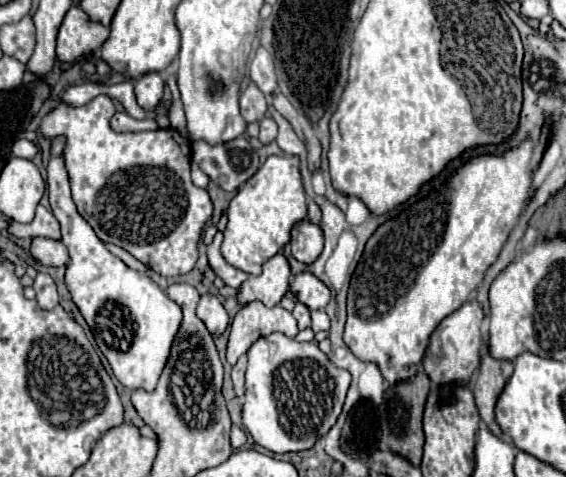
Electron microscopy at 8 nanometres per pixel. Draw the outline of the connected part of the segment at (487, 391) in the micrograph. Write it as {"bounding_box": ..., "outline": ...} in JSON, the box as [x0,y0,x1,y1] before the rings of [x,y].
{"bounding_box":[473,346,513,436],"outline":[[[483,346],[483,358],[481,358],[477,380],[473,386],[473,394],[475,394],[481,422],[495,436],[501,436],[501,428],[495,422],[495,404],[505,384],[509,382],[511,374],[513,374],[513,362],[501,362],[501,360],[491,358],[487,354],[487,346]]]}

